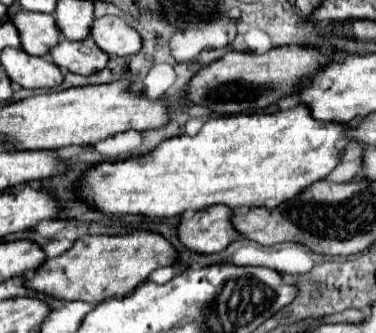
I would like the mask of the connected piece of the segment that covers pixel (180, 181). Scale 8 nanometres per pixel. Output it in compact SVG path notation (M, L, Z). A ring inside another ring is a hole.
M297 104L289 110L277 110L273 114L255 112L209 118L195 136L181 134L161 142L153 152L145 156L99 164L85 174L81 196L83 200L109 214L145 214L151 218L177 216L185 210L203 210L211 204L227 204L229 208L275 208L333 172L333 168L341 162L341 150L335 148L335 142L347 138L351 128L353 124L349 122L321 122L313 118L309 106L305 104Z

